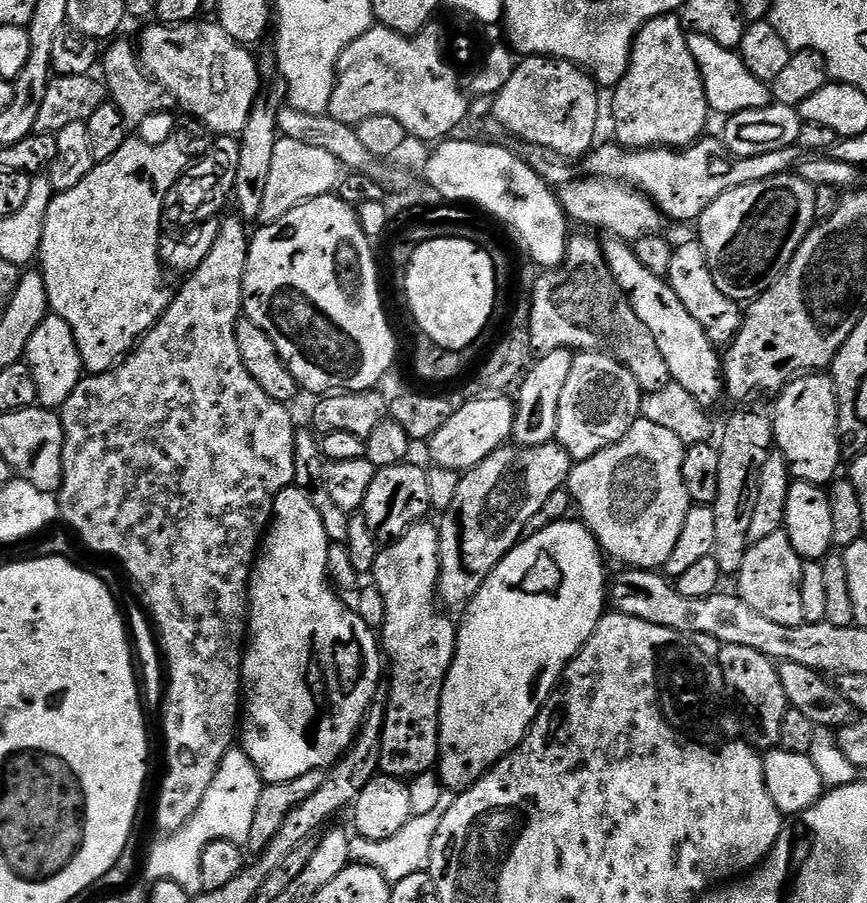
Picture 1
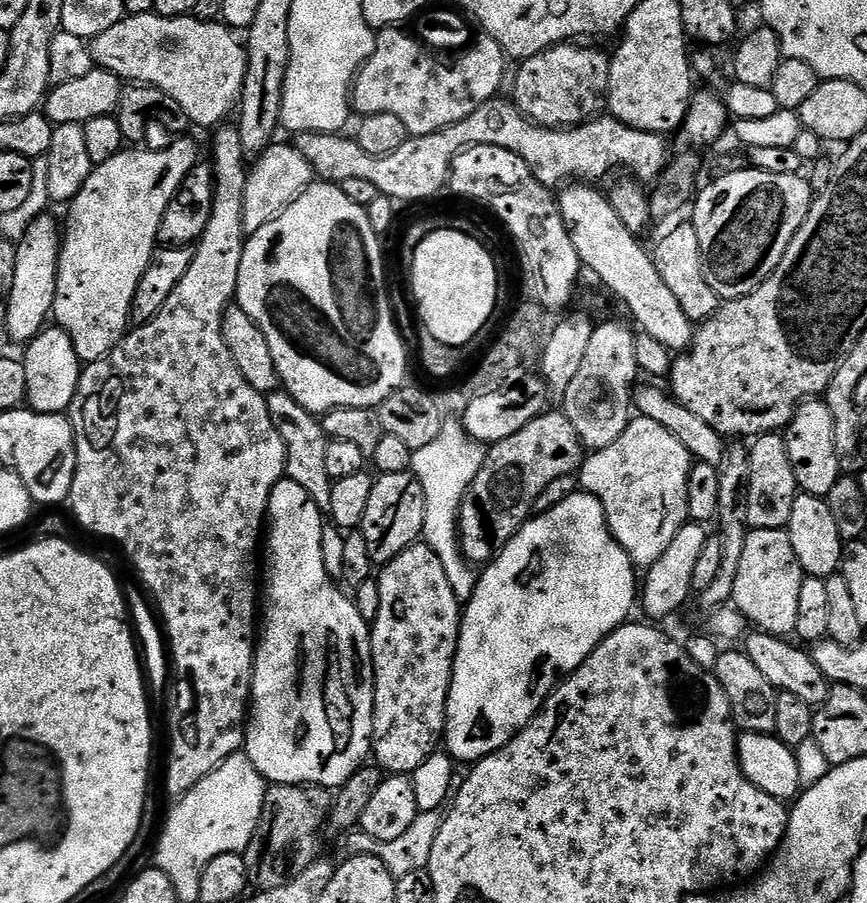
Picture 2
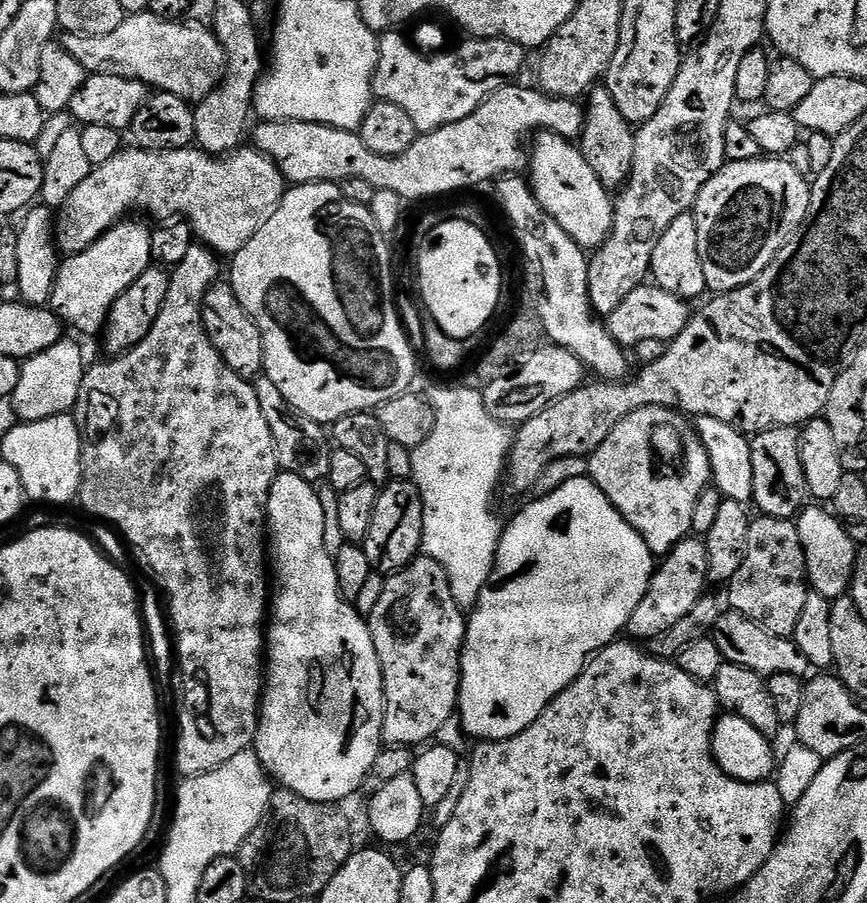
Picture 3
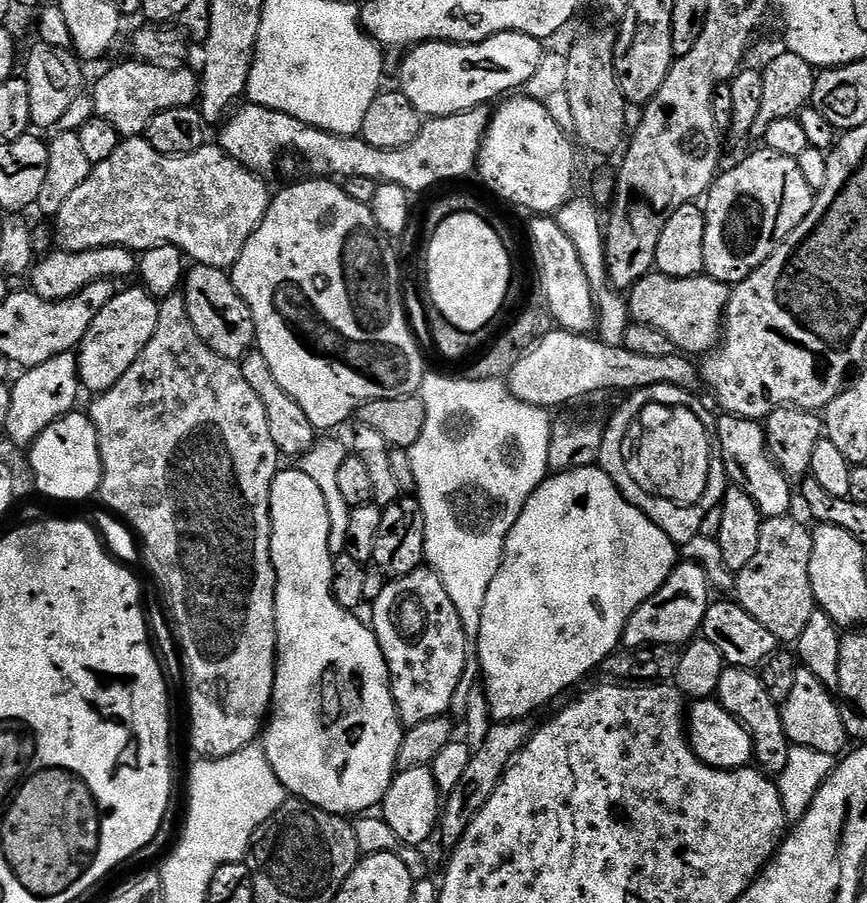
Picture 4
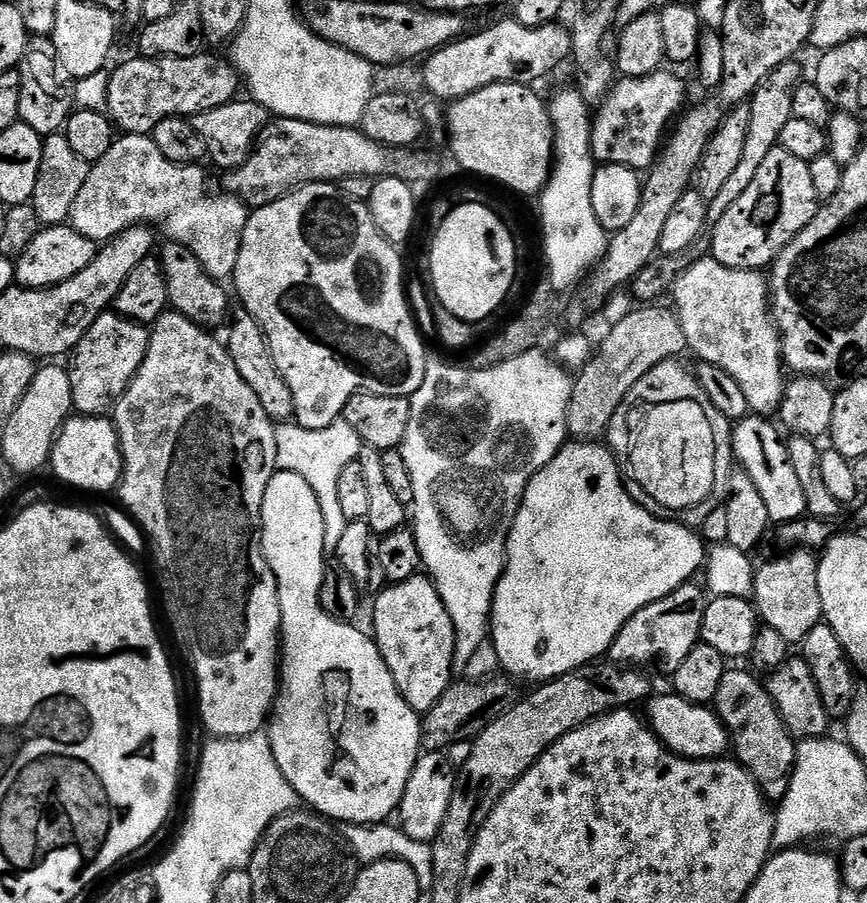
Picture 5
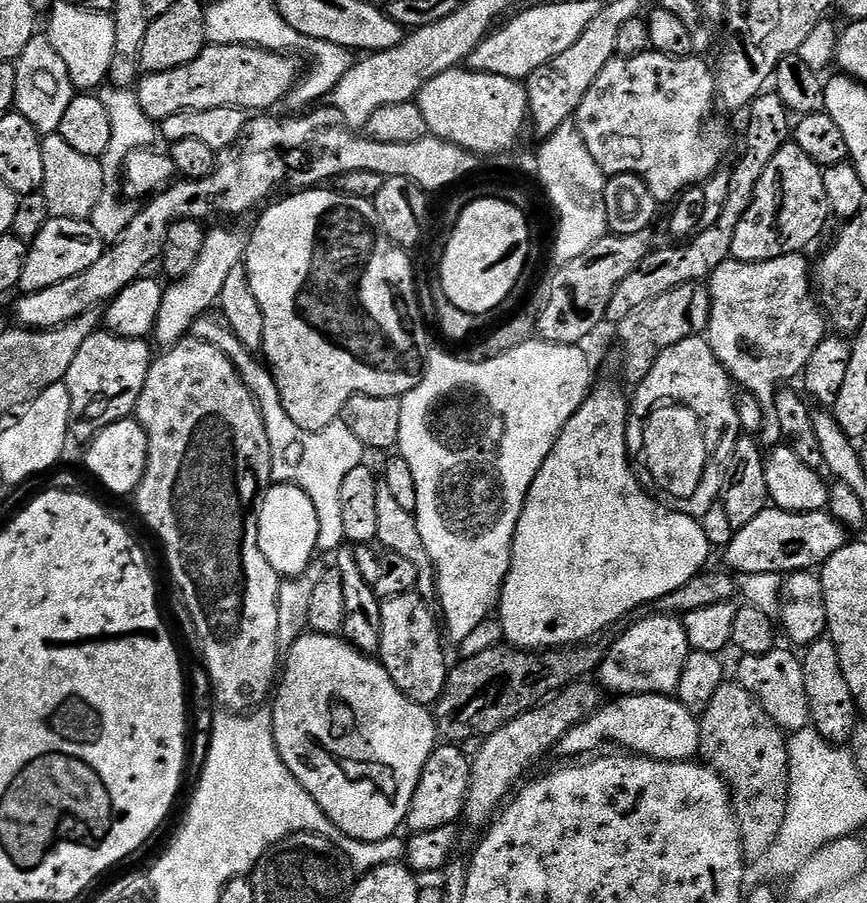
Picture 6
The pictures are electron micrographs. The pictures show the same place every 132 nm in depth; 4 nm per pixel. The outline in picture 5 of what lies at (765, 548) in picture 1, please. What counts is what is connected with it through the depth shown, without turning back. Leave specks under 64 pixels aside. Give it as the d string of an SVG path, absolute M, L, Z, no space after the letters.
M794 548L780 555L784 556L756 568L751 599L757 617L770 630L778 630L788 645L800 646L803 645L806 634L810 634L810 630L814 630L814 626L824 620L822 594L818 594L820 562L817 553L807 548Z

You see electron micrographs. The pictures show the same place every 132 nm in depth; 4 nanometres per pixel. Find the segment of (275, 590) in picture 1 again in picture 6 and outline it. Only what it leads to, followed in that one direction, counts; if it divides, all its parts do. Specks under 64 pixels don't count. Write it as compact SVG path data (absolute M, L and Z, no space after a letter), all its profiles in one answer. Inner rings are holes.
M293 484L271 485L272 489L263 493L258 504L258 546L266 554L266 562L282 578L300 578L305 575L312 555L318 552L318 514L314 502ZM301 634L289 652L270 704L272 733L282 762L322 806L330 822L350 838L378 842L395 835L408 817L422 770L438 746L433 713L406 698L379 659L359 652L340 636Z

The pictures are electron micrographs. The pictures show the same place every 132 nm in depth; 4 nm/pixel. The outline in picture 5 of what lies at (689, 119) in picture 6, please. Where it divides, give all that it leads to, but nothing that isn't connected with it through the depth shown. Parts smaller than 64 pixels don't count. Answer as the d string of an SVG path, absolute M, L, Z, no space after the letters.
M667 70L617 79L604 93L598 104L600 109L595 109L592 118L592 157L600 164L617 164L637 170L651 169L658 159L670 125L685 107L683 104L684 84Z

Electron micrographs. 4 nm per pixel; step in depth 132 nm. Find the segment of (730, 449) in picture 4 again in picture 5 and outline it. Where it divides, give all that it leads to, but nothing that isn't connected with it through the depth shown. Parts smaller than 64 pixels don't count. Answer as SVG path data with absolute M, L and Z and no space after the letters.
M751 414L745 416L732 429L732 454L735 463L746 474L750 474L754 486L758 486L758 494L762 494L762 499L766 501L769 521L782 525L801 519L807 513L808 507L806 494L802 494L802 485L794 475L794 466L790 466L785 437L780 437L781 429L772 423L768 418Z

